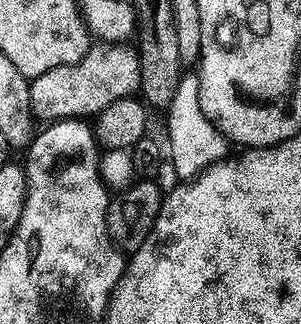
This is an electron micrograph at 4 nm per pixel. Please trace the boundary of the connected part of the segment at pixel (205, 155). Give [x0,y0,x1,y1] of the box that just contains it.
[165,71,229,182]

